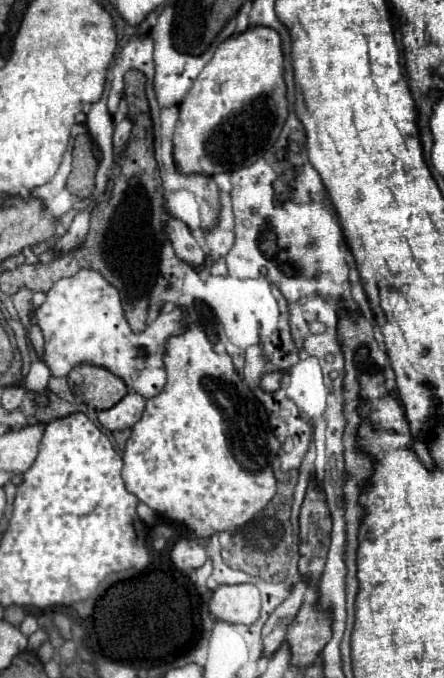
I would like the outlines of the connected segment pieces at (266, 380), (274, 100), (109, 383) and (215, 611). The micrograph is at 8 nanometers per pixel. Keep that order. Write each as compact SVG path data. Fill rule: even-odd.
M274 371L274 373L266 373L260 381L260 387L266 391L266 393L274 393L278 387L280 387L280 373Z
M254 27L246 29L238 37L226 39L214 53L212 61L202 69L200 77L194 81L192 89L180 103L180 115L174 129L174 161L178 171L184 175L192 173L230 173L240 167L252 165L264 157L276 143L282 125L288 115L288 101L286 101L286 85L282 73L282 49L280 49L280 35L268 27ZM220 81L220 87L214 91L214 85Z
M88 363L76 365L68 373L68 377L74 383L74 387L80 391L82 401L94 407L96 411L110 409L128 393L124 381L104 367L96 367Z
M220 585L210 597L210 615L226 623L250 625L260 615L260 593L254 585Z

